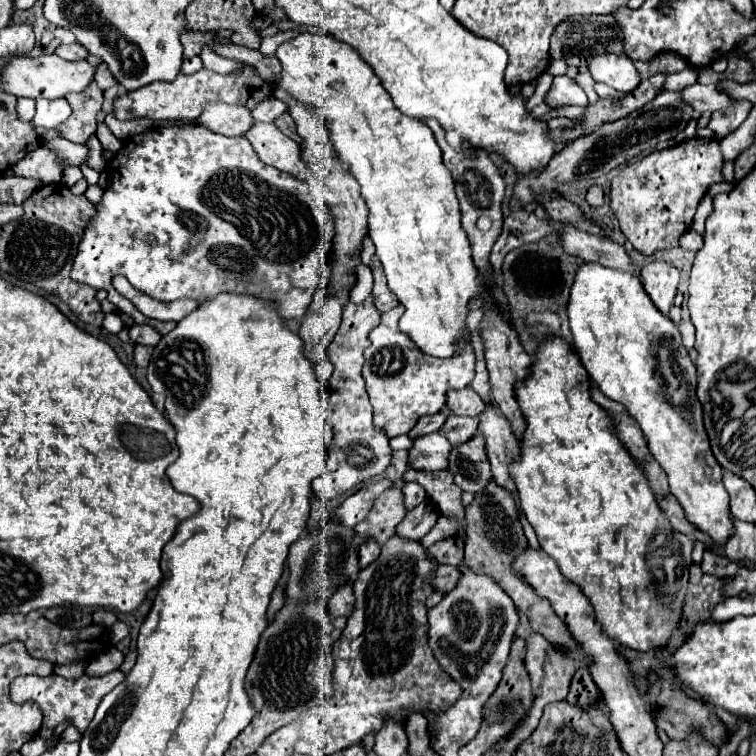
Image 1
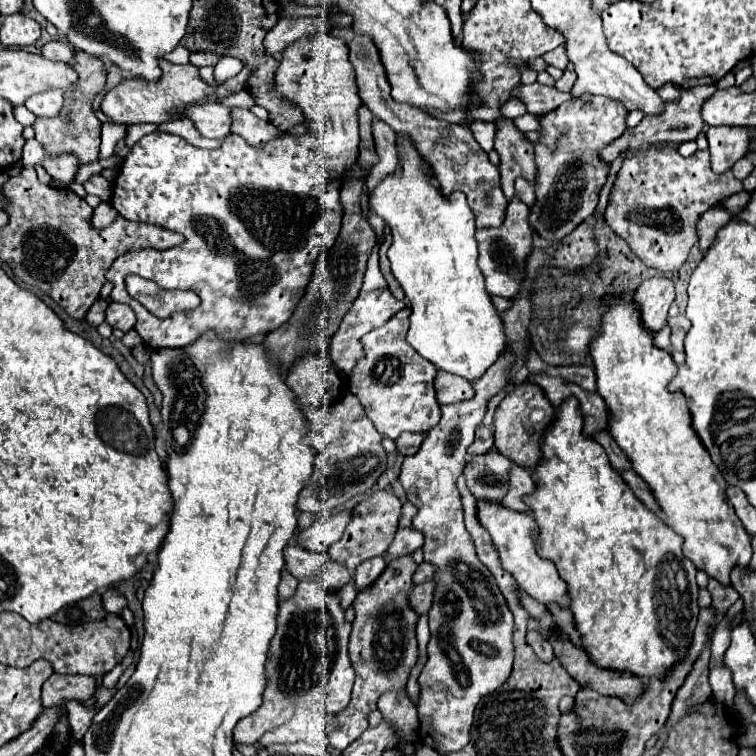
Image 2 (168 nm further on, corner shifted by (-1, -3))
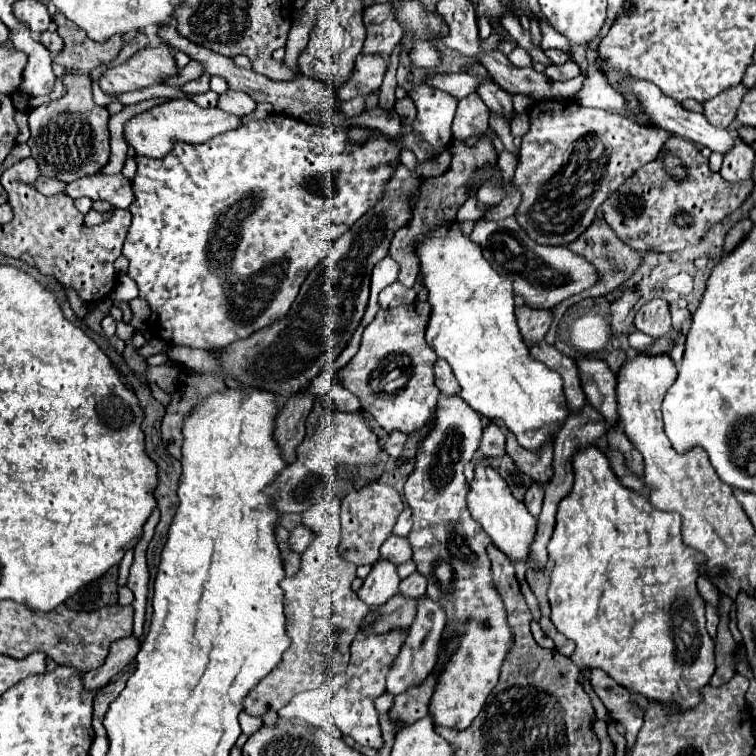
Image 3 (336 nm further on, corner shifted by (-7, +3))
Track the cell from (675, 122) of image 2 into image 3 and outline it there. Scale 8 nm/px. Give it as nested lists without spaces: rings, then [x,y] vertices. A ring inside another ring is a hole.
[[[739,83],[739,85],[731,87],[729,91],[717,95],[715,99],[705,101],[703,109],[705,109],[707,121],[715,127],[729,127],[729,123],[737,115],[737,107],[741,105],[741,99],[743,99],[745,91],[747,91],[747,87],[743,83]]]

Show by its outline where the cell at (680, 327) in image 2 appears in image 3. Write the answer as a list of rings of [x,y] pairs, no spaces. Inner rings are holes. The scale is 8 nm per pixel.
[[[671,305],[671,317],[673,317],[673,327],[675,329],[681,329],[681,327],[683,327],[683,331],[689,329],[689,325],[691,325],[689,309],[679,309],[679,307]]]

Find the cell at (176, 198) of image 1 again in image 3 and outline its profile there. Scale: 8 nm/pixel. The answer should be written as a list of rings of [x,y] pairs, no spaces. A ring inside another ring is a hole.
[[[415,85],[409,91],[409,97],[415,103],[417,117],[415,117],[413,125],[401,127],[401,143],[393,141],[389,135],[385,135],[377,129],[371,129],[371,135],[367,137],[367,141],[351,141],[347,137],[347,129],[343,129],[343,127],[319,127],[319,125],[305,123],[301,119],[271,113],[265,119],[251,121],[251,123],[241,125],[233,131],[225,131],[225,135],[217,135],[217,137],[213,137],[205,143],[199,143],[199,145],[177,143],[173,147],[173,151],[163,159],[137,157],[139,167],[137,167],[137,175],[133,179],[135,203],[129,207],[129,211],[133,215],[133,223],[129,227],[129,235],[127,235],[125,245],[123,245],[123,255],[129,259],[129,271],[127,273],[131,279],[135,279],[135,283],[139,287],[139,297],[145,299],[151,307],[149,325],[153,329],[149,329],[149,331],[169,345],[189,345],[189,347],[213,351],[213,349],[225,347],[233,341],[247,339],[255,331],[259,331],[259,329],[279,321],[281,317],[285,317],[291,303],[295,301],[295,297],[299,293],[299,287],[307,279],[309,271],[329,253],[329,247],[333,245],[333,241],[337,241],[345,231],[349,231],[349,227],[361,215],[365,215],[365,211],[369,211],[371,207],[375,207],[375,203],[379,199],[383,199],[385,183],[389,183],[389,179],[393,175],[393,165],[399,163],[401,147],[407,147],[409,151],[415,153],[419,163],[425,163],[425,161],[435,161],[453,141],[451,121],[453,121],[455,107],[459,101],[453,95],[449,95],[441,89],[429,87],[429,85]]]

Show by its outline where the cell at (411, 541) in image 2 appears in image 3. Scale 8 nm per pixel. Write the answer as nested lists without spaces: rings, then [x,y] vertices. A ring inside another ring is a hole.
[[[391,535],[383,545],[381,545],[381,559],[385,561],[391,561],[393,565],[399,565],[399,563],[405,563],[405,561],[411,561],[411,545],[407,539],[401,539],[397,535]]]

